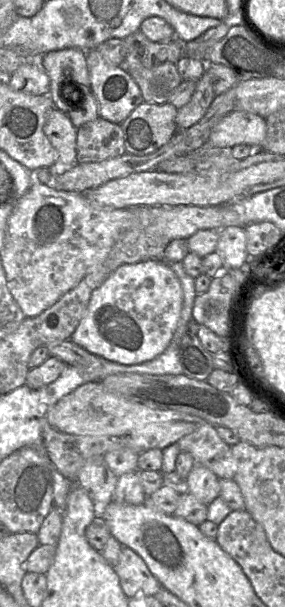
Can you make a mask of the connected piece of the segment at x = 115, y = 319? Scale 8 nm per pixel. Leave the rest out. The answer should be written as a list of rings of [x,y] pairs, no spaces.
[[[163,259],[118,267],[91,295],[86,313],[69,340],[92,354],[123,365],[136,365],[162,354],[181,315],[180,280]]]

